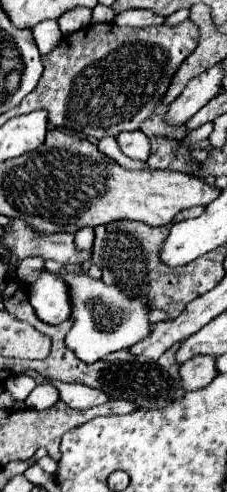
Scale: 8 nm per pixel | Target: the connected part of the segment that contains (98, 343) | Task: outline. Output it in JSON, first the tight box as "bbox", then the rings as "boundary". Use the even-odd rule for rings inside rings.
{"bbox":[56,267,150,363],"boundary":[[[62,267],[56,275],[68,285],[72,307],[72,329],[68,331],[64,341],[66,347],[70,347],[70,351],[74,351],[74,355],[78,355],[82,363],[96,363],[104,355],[120,349],[130,349],[134,343],[150,335],[150,307],[144,299],[124,295],[118,287],[106,285],[102,279],[92,279],[84,269],[76,273],[68,267]]]}

